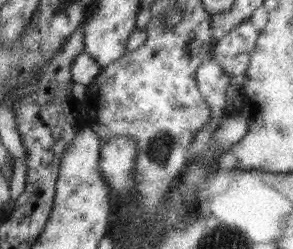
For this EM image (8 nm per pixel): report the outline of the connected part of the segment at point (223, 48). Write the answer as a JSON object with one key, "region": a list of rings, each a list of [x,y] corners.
{"region":[[[250,18],[230,29],[212,48],[213,59],[228,75],[244,75],[254,52],[259,32]]]}

